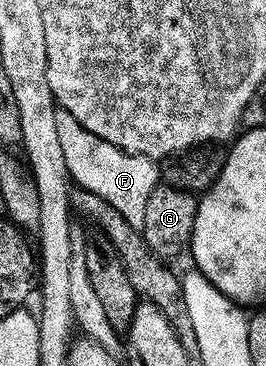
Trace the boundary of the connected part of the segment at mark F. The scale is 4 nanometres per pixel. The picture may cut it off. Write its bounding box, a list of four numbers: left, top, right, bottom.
[56,109,160,229]

